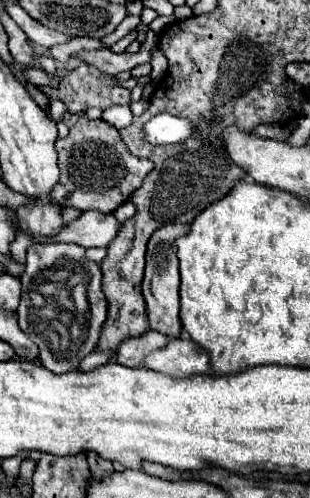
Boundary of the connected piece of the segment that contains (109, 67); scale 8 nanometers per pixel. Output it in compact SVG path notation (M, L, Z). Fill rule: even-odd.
M151 30L147 32L147 40L145 44L139 48L137 54L129 54L129 52L121 52L121 54L115 54L111 52L109 48L103 48L103 50L83 50L79 52L79 58L89 64L89 66L97 66L99 70L103 70L105 74L111 74L111 76L117 76L121 72L127 72L127 70L133 70L137 64L145 64L151 60L149 56L149 50L151 46L157 44L157 34Z

